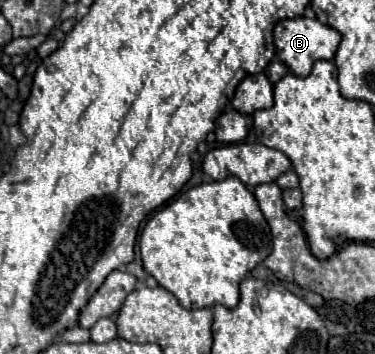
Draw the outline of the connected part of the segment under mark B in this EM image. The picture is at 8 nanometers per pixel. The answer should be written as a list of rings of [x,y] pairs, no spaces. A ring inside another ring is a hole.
[[[294,17],[294,19],[284,19],[284,21],[280,21],[276,25],[276,29],[274,29],[274,43],[276,43],[276,51],[278,51],[280,61],[294,75],[306,77],[312,71],[314,61],[318,61],[318,59],[332,61],[334,59],[334,53],[336,53],[338,43],[340,43],[340,35],[332,27],[326,27],[326,25],[318,23],[318,19]]]

